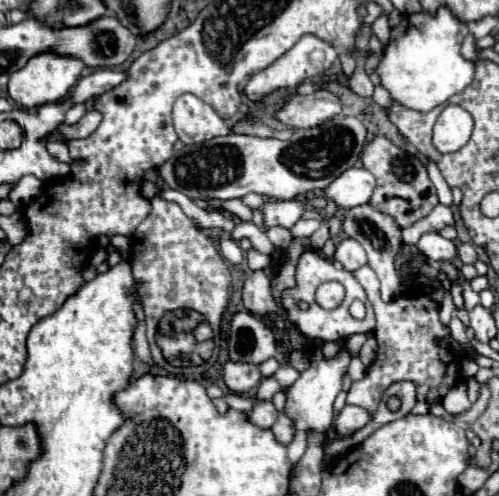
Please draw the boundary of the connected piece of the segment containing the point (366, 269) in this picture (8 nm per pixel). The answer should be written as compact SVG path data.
M363 265L361 269L357 271L351 271L353 277L363 285L369 301L373 303L373 309L375 309L375 315L377 315L377 327L375 327L375 339L377 339L377 357L375 361L371 363L371 367L367 369L367 375L353 383L349 393L347 393L346 403L349 405L356 405L359 407L367 407L367 411L375 413L377 411L377 405L381 401L381 395L385 393L387 387L391 387L393 383L397 381L413 381L417 385L417 399L419 401L429 401L429 403L437 403L445 397L445 393L459 381L459 355L455 351L449 351L449 349L443 349L439 345L439 341L443 337L449 335L449 329L445 325L441 325L439 321L439 303L431 301L421 289L419 291L413 291L413 293L406 291L404 295L398 296L395 300L385 303L381 301L379 297L379 279L375 275L375 271L369 267L369 265Z

